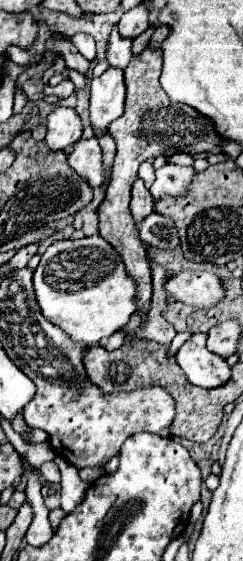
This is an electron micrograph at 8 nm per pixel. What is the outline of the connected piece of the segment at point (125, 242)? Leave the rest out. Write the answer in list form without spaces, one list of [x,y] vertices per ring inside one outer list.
[[[146,48],[140,56],[134,56],[128,68],[124,70],[126,76],[126,110],[124,114],[114,120],[108,126],[108,134],[114,136],[116,140],[116,158],[114,166],[110,170],[110,180],[106,182],[106,196],[102,204],[98,206],[98,218],[100,218],[100,236],[108,240],[124,258],[124,264],[128,268],[128,274],[136,280],[138,284],[138,304],[142,310],[148,308],[150,296],[152,296],[152,278],[150,278],[150,262],[146,254],[146,246],[138,236],[136,222],[132,220],[130,214],[130,190],[136,180],[138,166],[154,156],[166,154],[190,154],[190,156],[200,156],[204,152],[214,150],[220,146],[220,136],[216,136],[216,130],[212,128],[210,120],[204,120],[194,108],[188,108],[184,104],[174,104],[168,100],[166,92],[162,90],[158,78],[160,78],[160,68],[162,68],[162,56],[160,50],[150,50]]]

